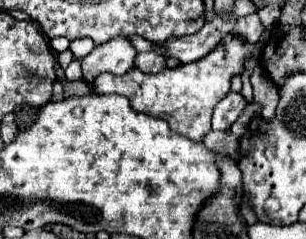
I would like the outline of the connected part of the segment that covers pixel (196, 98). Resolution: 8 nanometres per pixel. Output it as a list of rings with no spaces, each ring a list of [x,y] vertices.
[[[228,36],[226,40],[222,40],[220,46],[216,46],[214,52],[210,52],[198,62],[182,64],[178,68],[168,68],[160,72],[158,76],[142,74],[138,68],[132,68],[124,76],[100,74],[94,80],[94,90],[96,94],[112,94],[112,92],[122,94],[130,98],[132,108],[136,108],[136,112],[162,118],[168,122],[168,126],[174,132],[188,136],[190,140],[202,142],[204,136],[210,132],[210,118],[212,118],[214,106],[230,92],[230,78],[242,72],[246,56],[260,52],[260,50],[262,50],[260,42],[248,46],[240,38]]]

